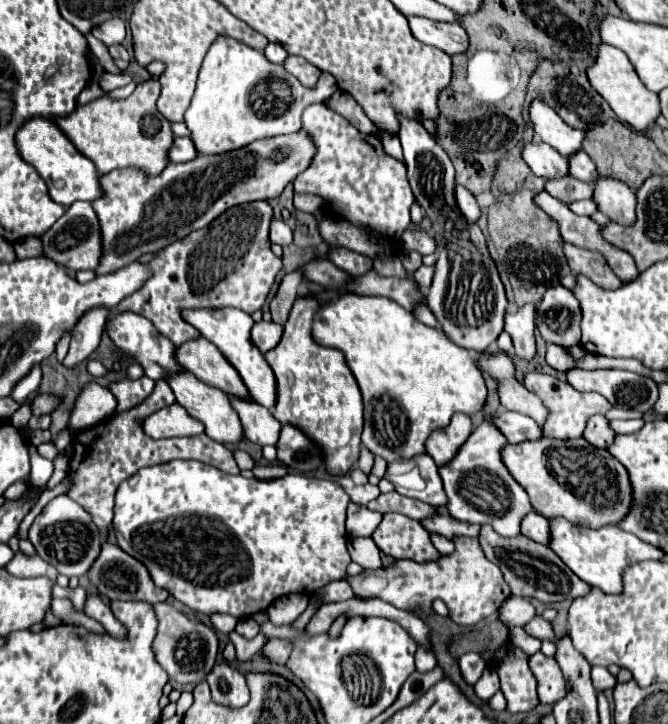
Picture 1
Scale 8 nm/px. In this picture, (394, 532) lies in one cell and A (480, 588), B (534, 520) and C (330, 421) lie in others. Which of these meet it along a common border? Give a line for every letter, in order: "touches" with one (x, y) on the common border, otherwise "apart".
A: touches (418, 561)
B: apart
C: apart

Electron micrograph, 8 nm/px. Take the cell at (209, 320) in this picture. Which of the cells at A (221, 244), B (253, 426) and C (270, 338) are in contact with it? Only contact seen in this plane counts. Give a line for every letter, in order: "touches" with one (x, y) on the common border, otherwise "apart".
A: touches (209, 308)
B: touches (264, 406)
C: touches (253, 342)

